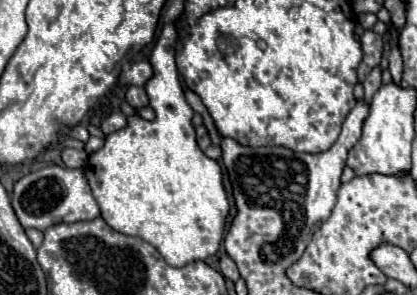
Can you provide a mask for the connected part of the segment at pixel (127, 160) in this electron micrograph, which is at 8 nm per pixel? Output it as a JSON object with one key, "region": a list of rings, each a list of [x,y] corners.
{"region":[[[169,22],[163,26],[161,36],[157,38],[155,48],[151,52],[151,66],[155,74],[145,86],[149,94],[149,104],[155,110],[155,120],[149,122],[141,116],[129,116],[127,128],[109,134],[105,146],[87,158],[83,170],[93,190],[93,196],[101,208],[101,216],[113,230],[129,236],[141,236],[145,242],[159,250],[167,264],[185,266],[193,260],[205,260],[207,256],[217,252],[219,242],[223,240],[229,202],[225,196],[219,164],[207,158],[195,142],[195,128],[191,124],[193,110],[183,96],[183,88],[175,68],[175,48],[177,22]]]}

